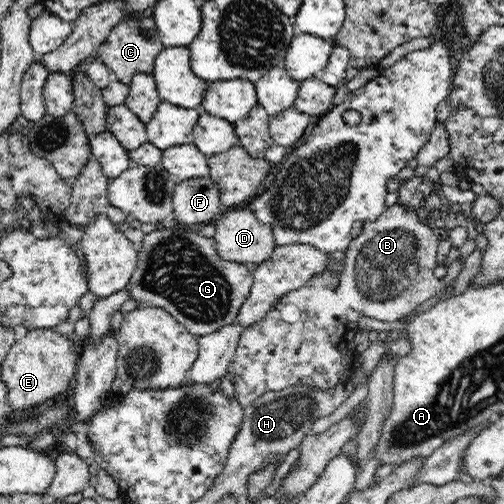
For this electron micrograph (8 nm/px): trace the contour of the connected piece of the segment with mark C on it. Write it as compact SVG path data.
M132 15L120 21L110 30L108 38L98 47L98 60L106 68L111 70L114 78L123 84L129 85L131 78L138 73L150 74L153 72L154 60L156 56L164 50L166 46L160 41L154 17L139 17Z

